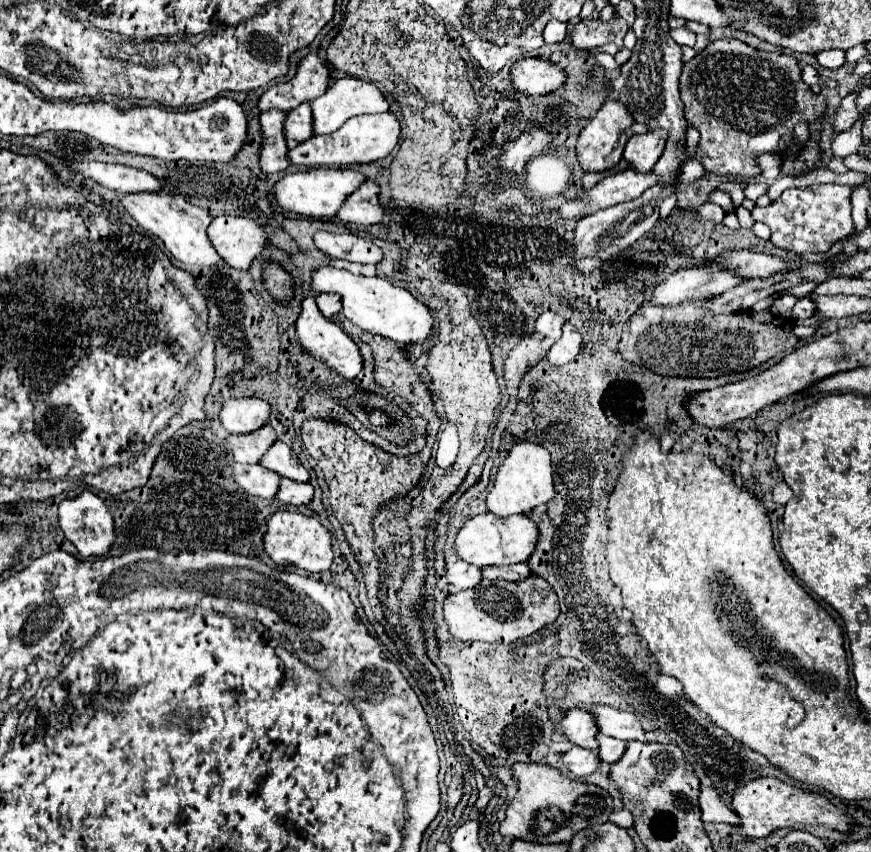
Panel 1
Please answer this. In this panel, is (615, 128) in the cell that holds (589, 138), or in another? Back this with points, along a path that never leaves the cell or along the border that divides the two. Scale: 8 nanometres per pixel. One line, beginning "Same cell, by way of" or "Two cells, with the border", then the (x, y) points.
Same cell, by way of (609, 138)

